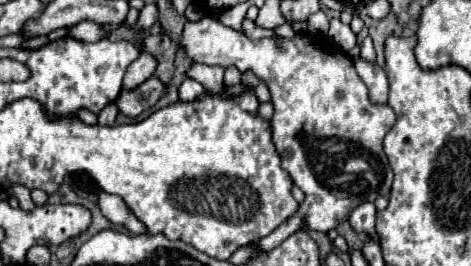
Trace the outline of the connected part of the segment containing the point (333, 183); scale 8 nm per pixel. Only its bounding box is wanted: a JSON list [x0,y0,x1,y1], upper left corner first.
[180,16,396,250]

